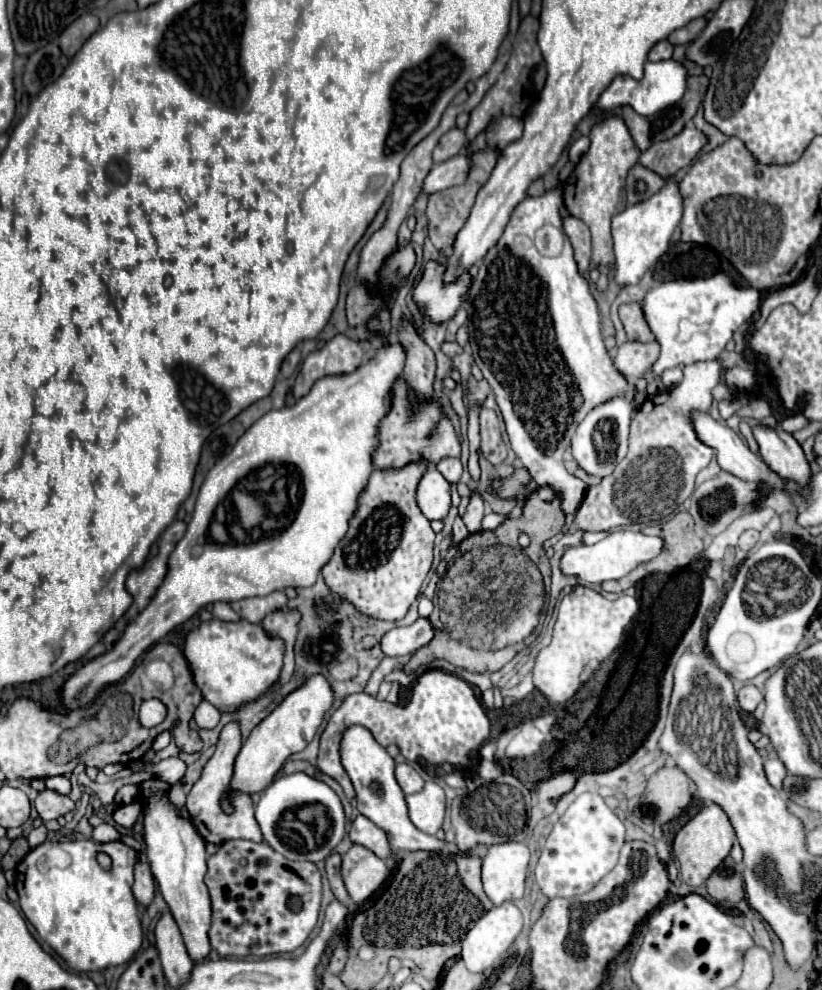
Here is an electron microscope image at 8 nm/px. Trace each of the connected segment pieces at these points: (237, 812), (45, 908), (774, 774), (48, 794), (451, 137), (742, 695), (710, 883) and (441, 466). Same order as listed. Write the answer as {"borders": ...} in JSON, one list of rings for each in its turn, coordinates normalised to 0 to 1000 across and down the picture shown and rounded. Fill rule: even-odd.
{"borders":[[[[279,729],[271,733],[266,749],[264,749],[264,758],[259,762],[259,766],[252,770],[245,786],[235,792],[232,800],[227,802],[227,818],[232,822],[232,830],[240,836],[240,840],[245,842],[245,846],[249,851],[257,853],[271,853],[276,848],[305,848],[305,851],[320,851],[318,846],[318,836],[313,834],[313,828],[308,824],[308,808],[303,802],[298,800],[286,800],[281,798],[281,784],[283,784],[283,772],[288,766],[288,760],[293,758],[293,737],[288,729]],[[271,806],[281,808],[283,820],[276,822],[269,816],[269,808]]],[[[91,848],[91,851],[72,851],[62,853],[55,851],[40,857],[18,877],[18,899],[23,901],[23,915],[33,929],[43,935],[47,945],[94,982],[111,982],[125,980],[130,976],[145,976],[157,972],[164,962],[172,958],[174,941],[172,929],[167,923],[164,905],[159,901],[162,895],[162,875],[167,871],[167,861],[150,851],[130,851],[118,853],[113,848]],[[72,857],[84,865],[84,873],[79,877],[64,875],[60,871],[60,859]],[[128,861],[135,865],[135,877],[125,879],[118,871],[118,863]]],[[[933,766],[931,768],[931,782],[933,782],[933,788],[936,788],[938,794],[943,794],[945,798],[953,796],[950,790],[953,790],[957,778],[955,778],[955,774],[953,774],[953,770],[948,766]]],[[[57,796],[52,800],[47,800],[47,804],[43,806],[40,812],[43,812],[52,830],[72,826],[72,824],[77,824],[91,816],[91,810],[84,804],[69,802],[67,798],[57,798]]],[[[551,129],[544,135],[539,135],[539,139],[534,141],[529,154],[527,154],[527,164],[541,164],[546,160],[551,160],[556,154],[563,154],[568,147],[568,139],[566,139],[566,131],[561,129]]],[[[906,691],[906,693],[897,699],[899,715],[906,717],[906,719],[916,719],[926,707],[928,707],[928,701],[926,701],[926,697],[918,695],[916,691]]],[[[875,875],[860,889],[860,901],[865,907],[870,909],[884,909],[884,911],[899,911],[906,905],[904,899],[904,889],[901,885],[884,877],[884,875]]],[[[539,463],[534,469],[532,469],[532,475],[541,481],[544,487],[558,487],[561,483],[561,477],[563,477],[563,471],[561,471],[561,465],[558,463]]]]}

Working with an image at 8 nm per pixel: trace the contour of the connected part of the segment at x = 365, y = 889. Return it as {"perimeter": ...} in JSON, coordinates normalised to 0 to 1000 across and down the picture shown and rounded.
{"perimeter":[[[429,853],[427,859],[417,865],[415,885],[432,913],[446,909],[464,895],[471,883],[473,881],[468,871],[439,853]]]}

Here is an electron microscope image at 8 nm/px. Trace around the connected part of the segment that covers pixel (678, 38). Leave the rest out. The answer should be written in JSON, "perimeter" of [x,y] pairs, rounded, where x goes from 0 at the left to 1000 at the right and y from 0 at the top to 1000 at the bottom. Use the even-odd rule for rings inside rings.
{"perimeter":[[[845,18],[845,20],[838,22],[836,26],[821,30],[819,34],[814,34],[811,40],[814,40],[819,46],[824,46],[824,44],[838,44],[838,42],[843,42],[843,40],[853,34],[853,30],[855,30],[858,26],[860,26],[860,18]]]}

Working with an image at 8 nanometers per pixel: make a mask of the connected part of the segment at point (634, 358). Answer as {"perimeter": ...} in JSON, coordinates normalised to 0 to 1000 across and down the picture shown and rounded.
{"perimeter":[[[760,345],[751,352],[748,360],[748,372],[760,380],[760,382],[780,382],[794,366],[799,366],[802,358],[799,345]]]}

